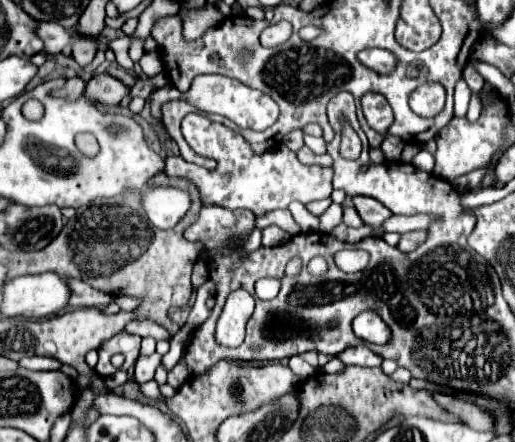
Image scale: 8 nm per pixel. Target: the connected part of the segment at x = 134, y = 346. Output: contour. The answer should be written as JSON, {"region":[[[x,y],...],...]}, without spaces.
{"region":[[[119,332],[115,334],[111,340],[105,340],[99,348],[99,362],[95,366],[95,372],[103,378],[107,376],[113,376],[117,372],[117,368],[111,366],[111,356],[113,354],[123,354],[125,356],[125,364],[121,366],[121,370],[129,370],[137,356],[139,356],[141,348],[142,338],[135,334],[129,334],[129,332]]]}

